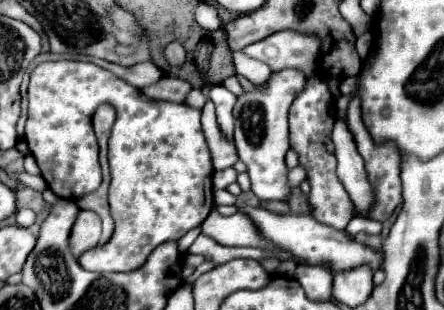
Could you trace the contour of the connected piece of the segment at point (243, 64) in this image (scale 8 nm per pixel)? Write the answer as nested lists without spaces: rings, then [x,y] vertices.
[[[234,51],[234,65],[236,65],[236,73],[246,77],[252,85],[262,85],[268,79],[268,75],[272,75],[266,63],[250,59],[242,51]]]

